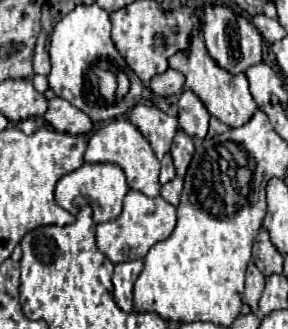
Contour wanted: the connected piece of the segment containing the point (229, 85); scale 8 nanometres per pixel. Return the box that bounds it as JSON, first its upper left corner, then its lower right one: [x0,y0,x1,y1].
[171,33,257,127]

